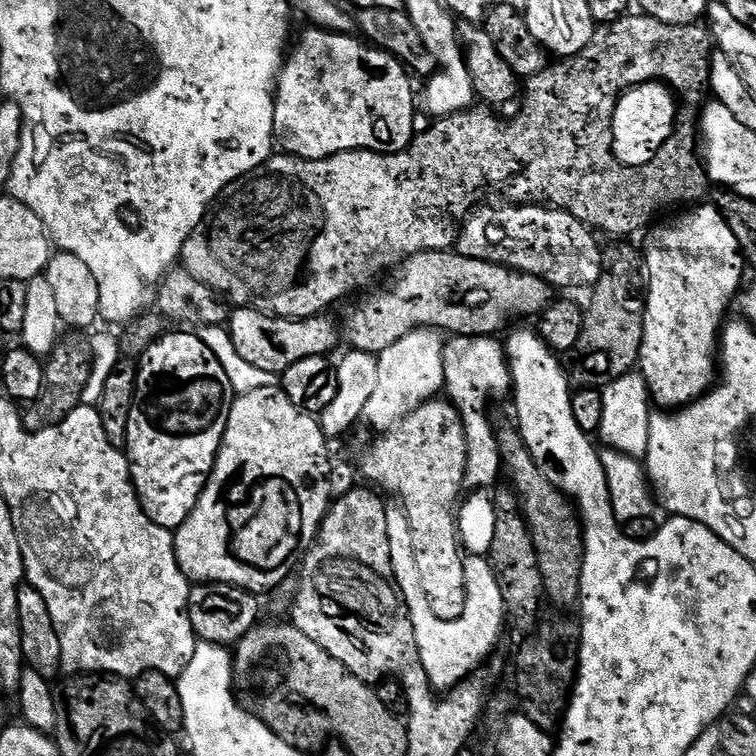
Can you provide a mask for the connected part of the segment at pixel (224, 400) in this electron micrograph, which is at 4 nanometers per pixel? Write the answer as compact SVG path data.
M169 331L139 357L136 393L128 419L126 455L136 497L140 499L144 513L158 526L169 530L178 529L196 508L208 475L212 473L216 455L220 452L220 443L228 425L233 399L234 391L226 376L226 370L222 368L222 362L215 357L214 350L202 343L199 335Z

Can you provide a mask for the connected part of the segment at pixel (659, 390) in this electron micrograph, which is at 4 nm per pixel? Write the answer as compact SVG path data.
M708 202L681 212L684 213L669 224L657 223L643 237L645 240L644 244L642 243L646 295L638 371L644 376L649 397L655 402L657 400L660 403L657 405L664 410L679 410L695 404L717 383L718 341L726 324L724 315L731 304L733 307L745 283L743 280L746 256L738 238L734 238L734 230L730 230L724 215Z

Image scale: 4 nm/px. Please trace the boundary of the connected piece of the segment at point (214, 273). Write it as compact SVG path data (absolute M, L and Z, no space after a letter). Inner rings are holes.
M629 14L620 20L615 20L612 24L599 25L595 34L590 38L590 42L576 56L561 59L539 72L537 76L527 77L525 84L528 85L525 88L523 85L522 88L524 109L513 120L499 120L496 117L499 115L491 107L473 106L466 112L456 112L453 116L446 116L432 122L425 133L413 135L412 143L407 148L403 148L401 152L365 152L363 150L339 152L328 156L325 160L303 160L297 156L274 154L262 166L258 166L240 180L235 180L232 185L217 196L216 203L209 208L207 216L204 217L203 225L193 230L190 238L186 238L186 242L180 247L182 266L190 275L198 278L206 286L210 286L214 291L231 301L233 305L257 308L260 312L267 312L273 316L284 316L287 320L309 320L311 316L327 313L329 311L327 308L331 304L338 303L355 286L356 279L367 270L368 263L379 252L384 252L387 248L394 255L400 256L399 258L407 258L419 252L449 251L455 245L458 235L454 224L452 228L450 206L462 203L468 195L486 187L487 184L496 184L499 180L504 180L509 194L512 195L509 197L513 201L534 201L542 206L560 208L593 230L601 228L602 231L609 232L612 238L632 238L635 232L641 231L640 233L643 233L657 219L655 216L659 212L664 212L667 208L674 207L675 204L692 206L703 201L707 197L704 195L707 194L708 188L710 189L710 181L708 169L702 159L701 149L698 147L698 132L693 125L691 128L690 125L682 125L683 123L681 123L673 131L671 138L652 155L650 162L646 162L642 166L631 168L618 162L615 154L612 153L612 123L618 102L628 89L636 87L637 84L649 82L663 82L672 89L673 93L679 94L681 97L683 97L682 95L698 95L703 88L709 87L713 51L712 33L699 23L667 24L647 14Z

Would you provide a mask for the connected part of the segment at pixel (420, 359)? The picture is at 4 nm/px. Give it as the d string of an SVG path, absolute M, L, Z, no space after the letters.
M419 328L406 334L406 338L398 338L394 346L386 346L386 350L376 356L378 379L362 417L363 423L373 428L373 433L383 434L402 423L415 408L427 404L443 389L445 343L439 331Z

